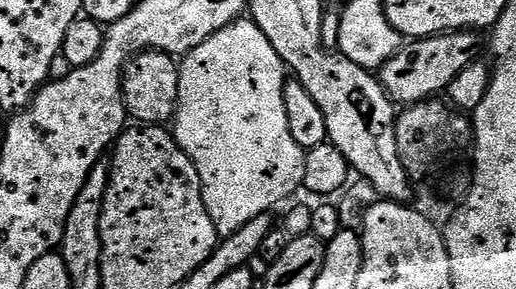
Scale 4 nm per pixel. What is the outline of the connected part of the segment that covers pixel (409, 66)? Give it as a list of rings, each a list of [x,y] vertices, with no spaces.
[[[475,30],[445,31],[443,35],[431,35],[429,39],[418,39],[402,46],[400,51],[378,71],[388,95],[397,104],[411,105],[423,99],[431,99],[447,92],[451,82],[462,69],[479,60],[480,39]]]

